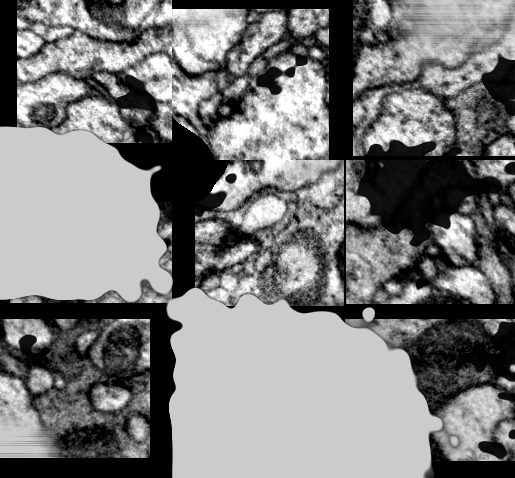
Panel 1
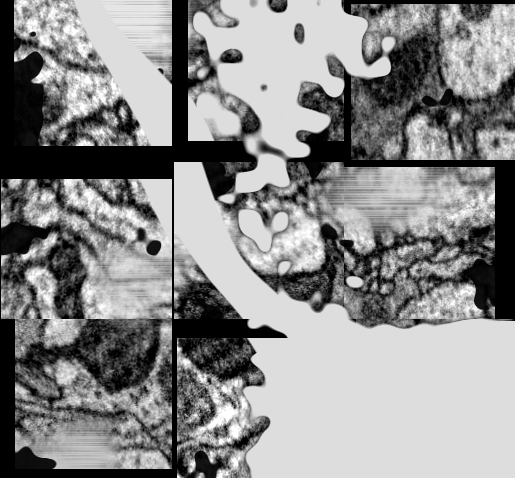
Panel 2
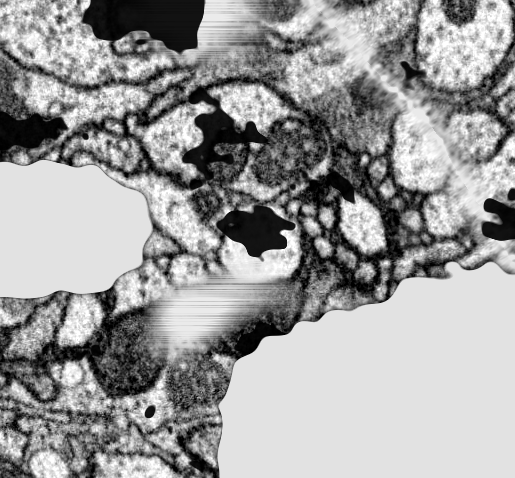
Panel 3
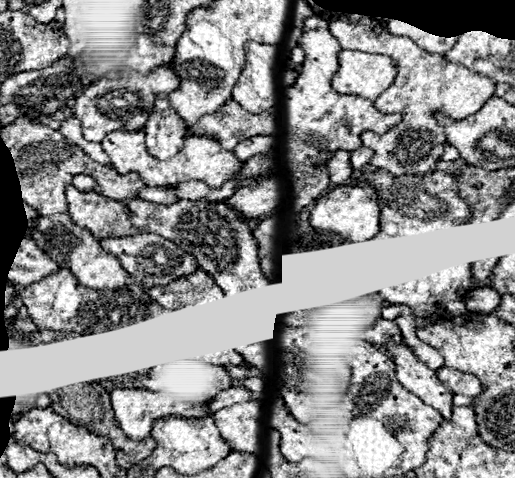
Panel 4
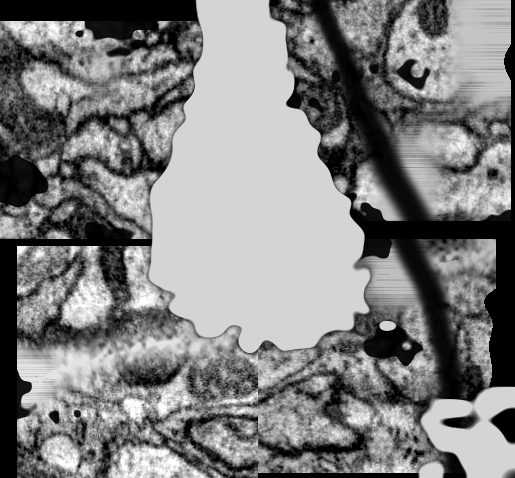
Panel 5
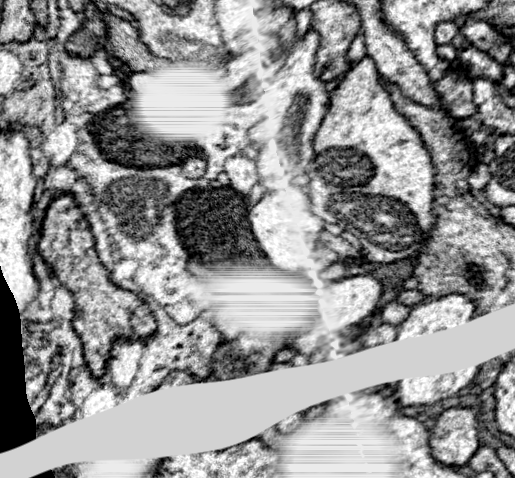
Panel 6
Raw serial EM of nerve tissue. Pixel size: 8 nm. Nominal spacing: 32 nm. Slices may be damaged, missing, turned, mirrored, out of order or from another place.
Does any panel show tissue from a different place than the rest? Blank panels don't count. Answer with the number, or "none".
4

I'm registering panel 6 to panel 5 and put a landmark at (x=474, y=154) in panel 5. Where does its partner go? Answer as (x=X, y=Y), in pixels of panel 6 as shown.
(x=451, y=465)

